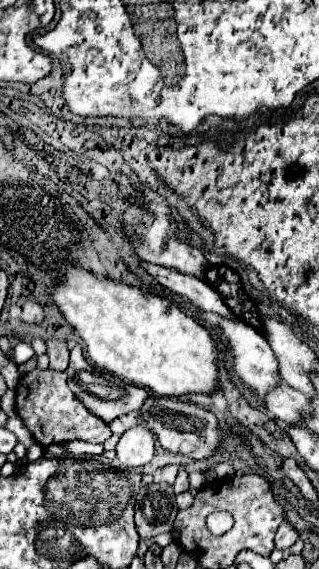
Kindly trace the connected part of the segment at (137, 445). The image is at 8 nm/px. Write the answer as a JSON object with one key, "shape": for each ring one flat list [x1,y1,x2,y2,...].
{"shape":[[145,426,129,428,117,444,117,460,123,468,139,468,151,462,155,454,155,436]]}

